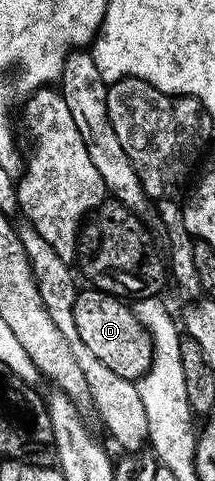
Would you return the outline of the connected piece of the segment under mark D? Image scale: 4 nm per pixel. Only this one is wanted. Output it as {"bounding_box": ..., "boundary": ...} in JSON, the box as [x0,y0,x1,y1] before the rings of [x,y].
{"bounding_box":[73,290,152,379],"boundary":[[[78,290],[73,310],[75,329],[79,329],[83,345],[87,345],[111,373],[119,373],[124,379],[140,379],[152,364],[152,339],[145,326],[133,316],[133,308],[124,298],[108,295],[105,291],[88,290]]]}

